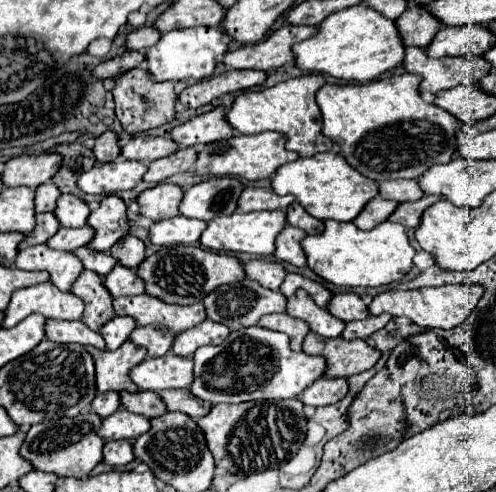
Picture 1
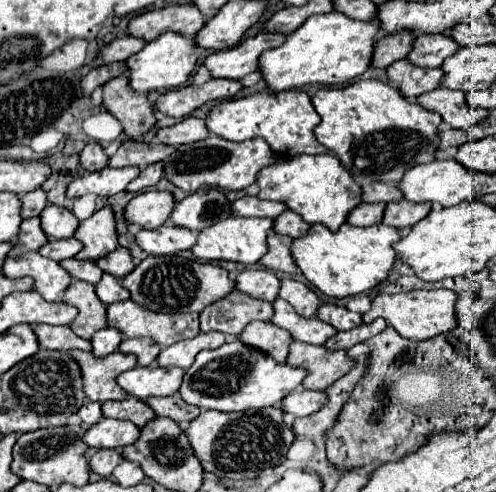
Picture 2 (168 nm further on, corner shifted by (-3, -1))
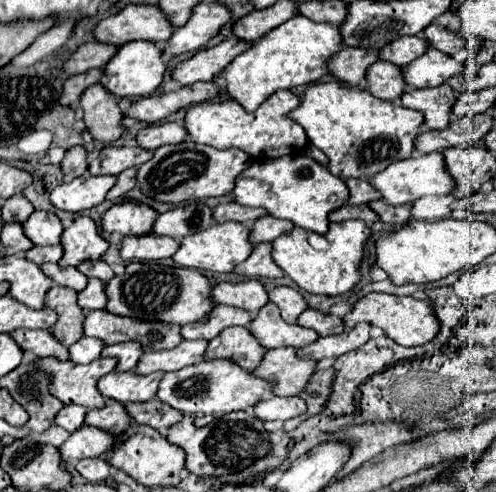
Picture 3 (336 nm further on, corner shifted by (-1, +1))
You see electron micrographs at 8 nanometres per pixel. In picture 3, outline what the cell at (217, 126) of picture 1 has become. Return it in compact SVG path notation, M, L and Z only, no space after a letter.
M165 122L165 124L151 124L137 134L137 144L141 148L155 150L165 144L179 144L187 138L187 130L181 124Z

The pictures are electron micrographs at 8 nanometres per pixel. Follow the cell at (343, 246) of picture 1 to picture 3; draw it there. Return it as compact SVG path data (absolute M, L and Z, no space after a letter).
M345 220L329 226L325 240L329 242L327 250L315 250L309 244L309 232L303 228L293 228L293 232L279 236L273 242L273 260L279 268L293 278L293 282L311 294L325 296L341 296L353 290L353 286L361 280L361 260L365 254L367 240L371 236L371 228L363 220Z

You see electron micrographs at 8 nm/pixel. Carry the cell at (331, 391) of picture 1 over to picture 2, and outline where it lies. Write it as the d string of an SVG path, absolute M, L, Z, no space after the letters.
M297 388L281 400L281 410L301 418L301 416L309 416L309 414L317 412L321 408L321 402L325 402L325 394L315 392L315 390L313 392L311 390L299 392L299 388Z

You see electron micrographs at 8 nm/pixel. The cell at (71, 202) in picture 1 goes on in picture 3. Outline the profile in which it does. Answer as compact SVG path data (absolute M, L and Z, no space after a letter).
M35 210L29 220L23 224L27 238L37 244L37 246L49 246L49 244L59 244L61 240L61 220L53 212L43 212Z

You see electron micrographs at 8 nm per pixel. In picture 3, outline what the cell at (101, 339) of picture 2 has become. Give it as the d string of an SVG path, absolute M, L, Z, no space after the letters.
M83 336L83 340L79 340L73 346L69 346L71 360L77 362L77 364L87 364L87 362L91 362L91 360L101 356L103 346L105 346L103 340L95 340L95 338Z

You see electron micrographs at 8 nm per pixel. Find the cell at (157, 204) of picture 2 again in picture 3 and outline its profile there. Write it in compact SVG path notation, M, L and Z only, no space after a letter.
M123 200L105 212L101 226L105 232L117 232L121 236L143 236L151 232L155 218L157 212L151 206Z

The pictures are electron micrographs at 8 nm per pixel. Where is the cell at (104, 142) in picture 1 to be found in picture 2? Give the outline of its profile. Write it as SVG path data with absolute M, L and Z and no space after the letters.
M89 142L83 152L79 154L79 160L81 160L81 168L83 170L89 170L89 172L97 172L97 170L103 170L107 166L107 156L103 152L103 148L97 144L97 142Z

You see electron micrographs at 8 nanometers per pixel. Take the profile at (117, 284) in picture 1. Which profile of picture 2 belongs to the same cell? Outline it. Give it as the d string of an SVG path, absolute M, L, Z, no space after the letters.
M105 274L105 276L101 278L101 282L95 286L95 294L97 294L97 298L99 298L105 306L129 298L129 292L127 292L123 286L119 286L119 280L117 280L117 278L109 278L109 274Z

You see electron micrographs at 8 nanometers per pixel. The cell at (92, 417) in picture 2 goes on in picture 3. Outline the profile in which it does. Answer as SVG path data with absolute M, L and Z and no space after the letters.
M71 404L71 406L65 406L63 410L59 410L59 414L55 416L55 424L69 430L69 432L75 432L77 428L83 426L83 416L85 414L87 414L87 410L83 406Z

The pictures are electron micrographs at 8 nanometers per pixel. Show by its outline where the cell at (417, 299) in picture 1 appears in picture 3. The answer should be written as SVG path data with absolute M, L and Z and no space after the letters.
M371 292L361 298L353 310L343 318L345 326L355 328L359 322L369 322L373 326L381 326L387 336L391 336L401 346L423 346L431 342L439 332L439 320L435 308L429 298L415 298L415 296L393 296L385 292Z

